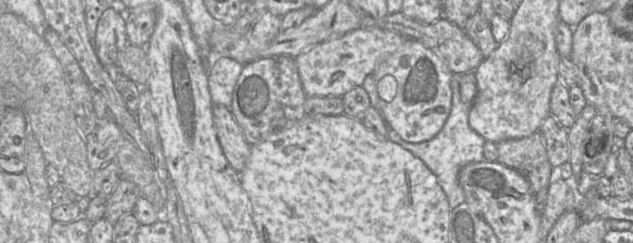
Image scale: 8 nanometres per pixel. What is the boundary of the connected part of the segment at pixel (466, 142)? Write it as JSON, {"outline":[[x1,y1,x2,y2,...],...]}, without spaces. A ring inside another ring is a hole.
{"outline":[[453,75,451,79,452,103,450,114,442,130,431,140,420,143,406,142,390,127,387,134,389,140,410,151,435,174,451,210,465,202,465,193,459,182,460,170,468,164,485,160,483,147,486,140,469,126,468,117,471,106,461,100,459,87,459,75]]}

